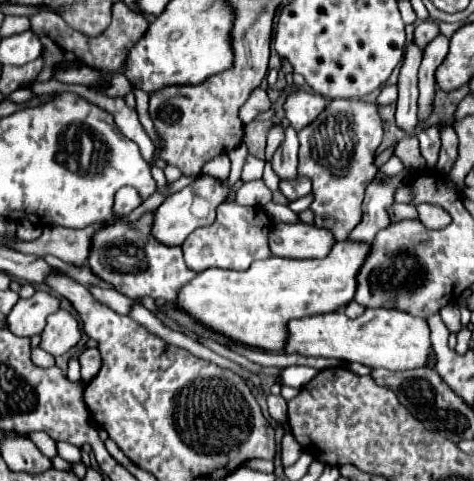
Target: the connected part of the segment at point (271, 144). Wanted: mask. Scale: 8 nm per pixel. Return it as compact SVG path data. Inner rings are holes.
M275 125L267 135L265 160L271 161L274 151L280 147L284 140L284 128L280 125Z

